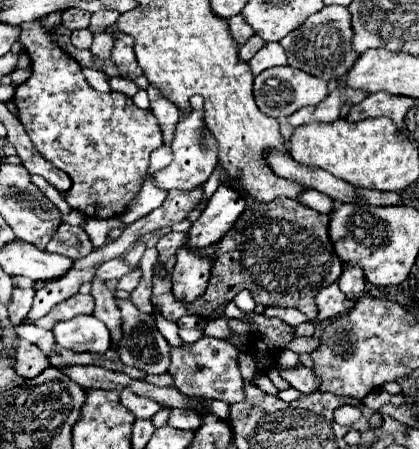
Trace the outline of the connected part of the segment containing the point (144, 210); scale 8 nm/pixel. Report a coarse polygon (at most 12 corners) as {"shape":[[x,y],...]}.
{"shape":[[146,176],[140,194],[120,216],[124,224],[136,222],[156,210],[168,192],[156,188]]}

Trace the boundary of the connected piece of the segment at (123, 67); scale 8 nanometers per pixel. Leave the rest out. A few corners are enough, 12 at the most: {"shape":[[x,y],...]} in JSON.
{"shape":[[118,32],[112,60],[120,76],[134,80],[142,74],[134,56],[134,40]]}

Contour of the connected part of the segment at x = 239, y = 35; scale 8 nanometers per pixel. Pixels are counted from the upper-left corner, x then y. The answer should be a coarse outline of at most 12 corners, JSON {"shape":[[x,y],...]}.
{"shape":[[242,14],[228,20],[230,32],[242,46],[254,32]]}

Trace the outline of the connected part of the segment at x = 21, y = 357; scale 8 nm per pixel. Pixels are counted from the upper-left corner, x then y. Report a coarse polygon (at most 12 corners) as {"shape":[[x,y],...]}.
{"shape":[[20,340],[16,348],[16,372],[34,378],[50,366],[50,360]]}

